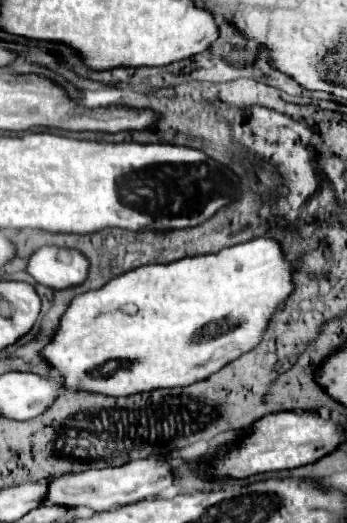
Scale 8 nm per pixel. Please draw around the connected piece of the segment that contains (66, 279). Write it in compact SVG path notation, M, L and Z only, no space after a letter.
M44 246L30 256L28 274L32 274L40 284L64 290L86 282L90 270L90 260L72 248Z

